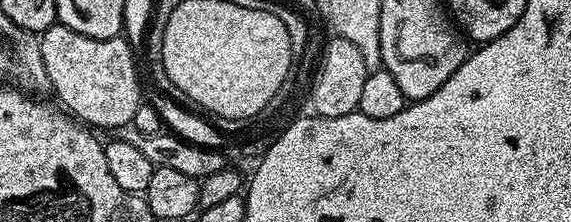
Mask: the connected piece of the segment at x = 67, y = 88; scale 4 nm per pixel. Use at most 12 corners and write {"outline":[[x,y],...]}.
{"outline":[[57,23],[39,34],[55,100],[118,131],[142,104],[133,46]]}

